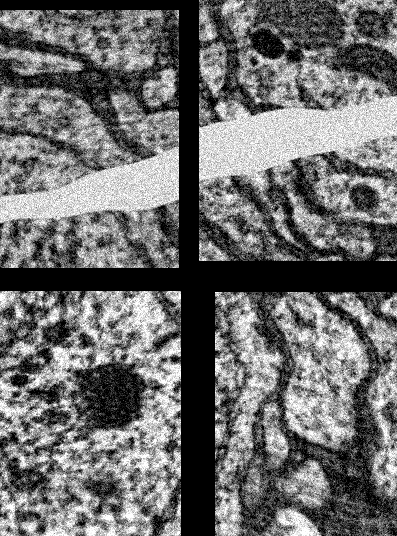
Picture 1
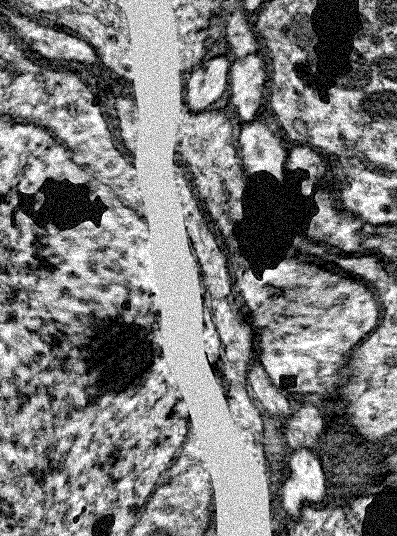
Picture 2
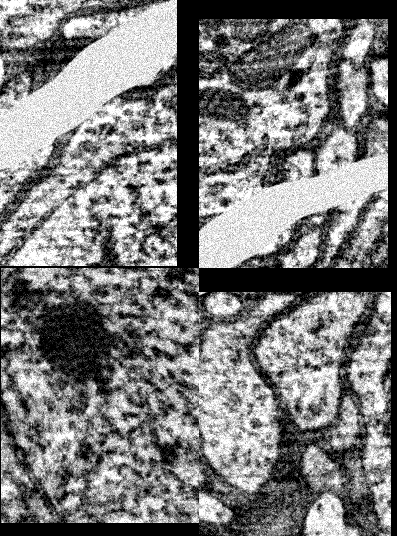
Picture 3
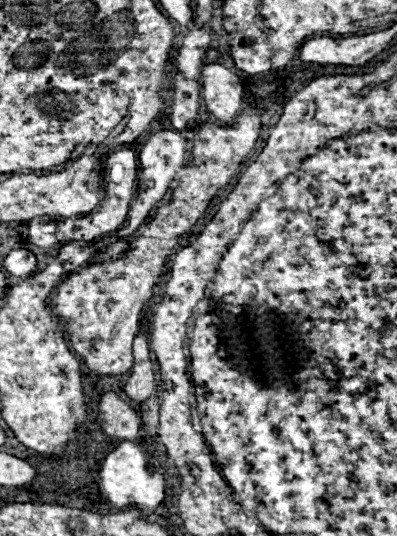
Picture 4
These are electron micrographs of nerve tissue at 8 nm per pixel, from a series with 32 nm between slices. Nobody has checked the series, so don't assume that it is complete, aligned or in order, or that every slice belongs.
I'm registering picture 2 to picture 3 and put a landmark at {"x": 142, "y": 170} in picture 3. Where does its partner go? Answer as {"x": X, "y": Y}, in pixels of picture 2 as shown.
{"x": 21, "y": 146}

